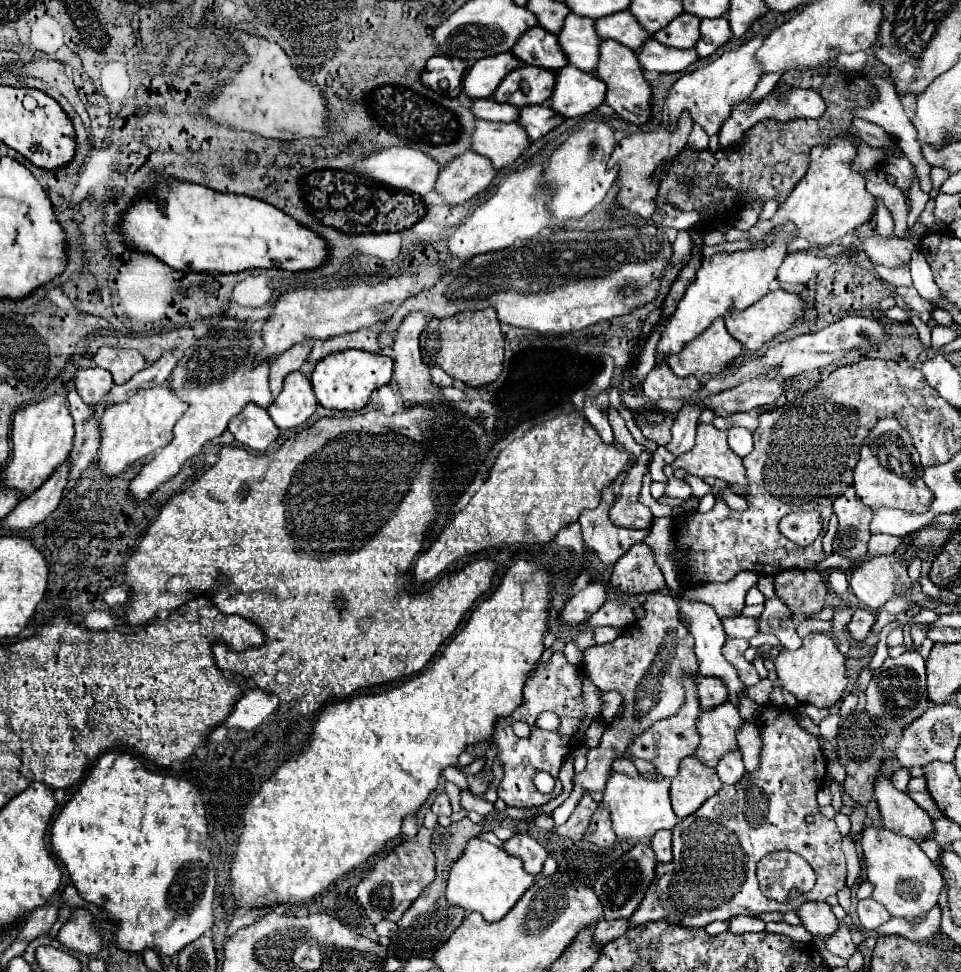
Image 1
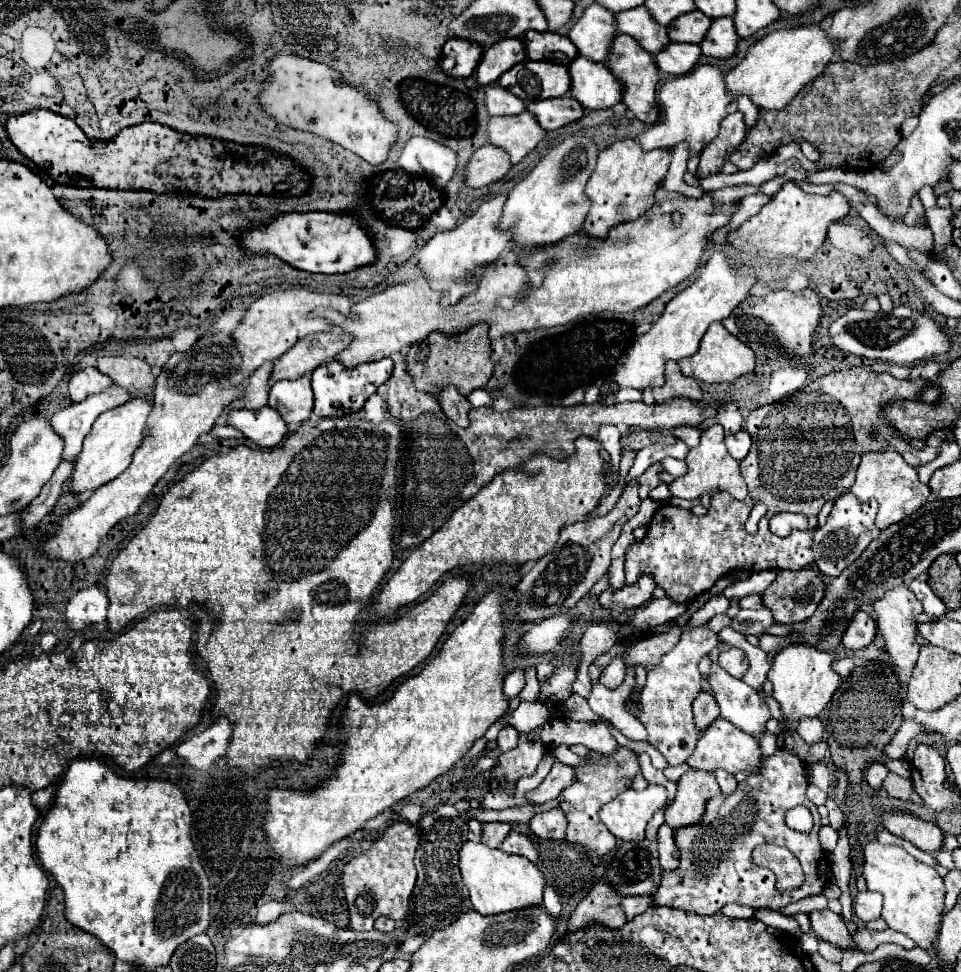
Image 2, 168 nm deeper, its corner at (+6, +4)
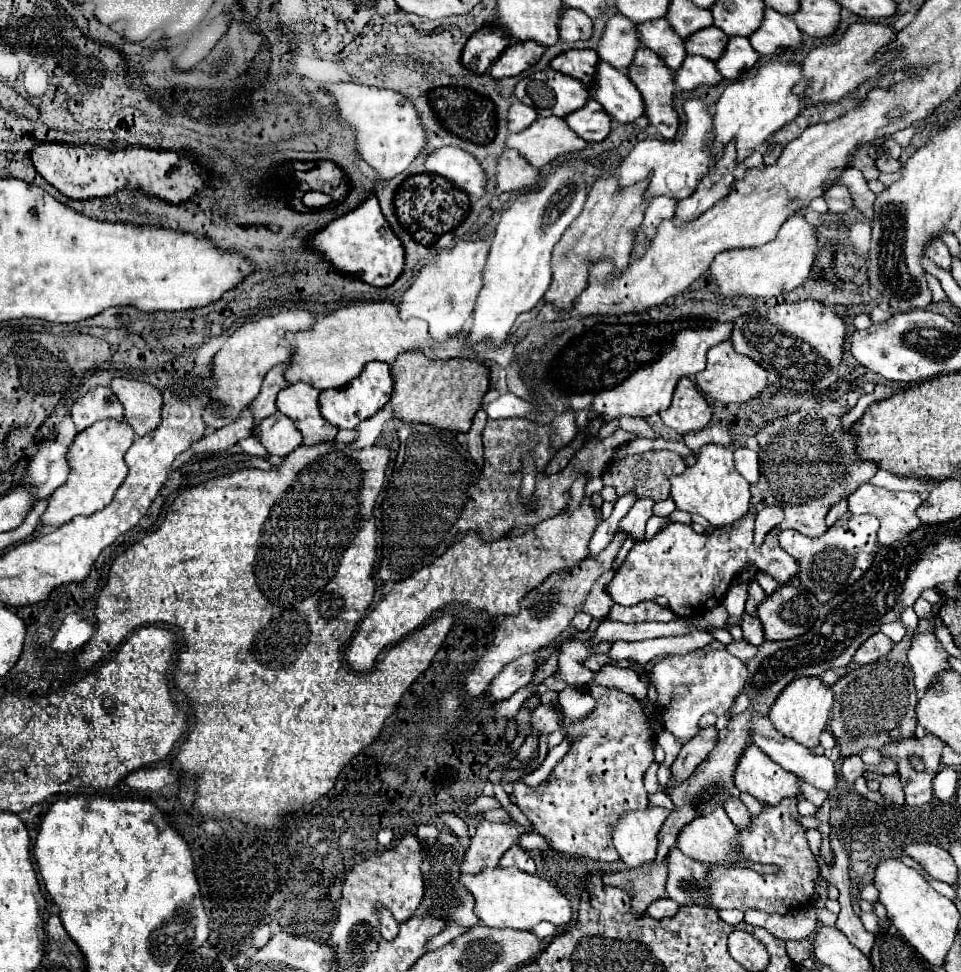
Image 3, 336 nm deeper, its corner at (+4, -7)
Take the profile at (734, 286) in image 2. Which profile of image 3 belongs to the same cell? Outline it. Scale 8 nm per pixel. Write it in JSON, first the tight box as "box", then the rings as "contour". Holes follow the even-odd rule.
{"box":[590,323,732,423],"contour":[[[716,323],[712,329],[692,329],[692,331],[678,333],[676,339],[668,347],[664,347],[660,359],[656,359],[654,363],[632,373],[622,385],[608,389],[608,391],[602,391],[602,395],[598,393],[592,401],[592,407],[590,407],[592,415],[602,417],[602,421],[608,423],[612,419],[620,419],[622,415],[650,417],[658,411],[668,409],[678,381],[682,377],[694,377],[696,373],[700,373],[706,367],[708,349],[730,339],[730,333],[732,333],[730,323]]]}

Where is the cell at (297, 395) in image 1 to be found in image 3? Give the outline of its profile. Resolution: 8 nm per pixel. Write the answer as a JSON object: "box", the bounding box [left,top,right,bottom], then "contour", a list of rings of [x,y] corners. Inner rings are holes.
{"box":[278,383,338,445],"contour":[[[294,383],[278,393],[278,409],[288,415],[304,435],[304,445],[316,445],[322,441],[332,441],[338,427],[330,427],[322,419],[318,407],[320,391],[308,383]]]}

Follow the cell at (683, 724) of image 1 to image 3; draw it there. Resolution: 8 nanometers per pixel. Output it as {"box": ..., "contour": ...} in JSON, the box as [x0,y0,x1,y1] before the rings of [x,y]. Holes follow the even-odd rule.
{"box":[652,651,746,743],"contour":[[[712,651],[704,657],[698,653],[671,655],[652,669],[658,689],[658,705],[662,709],[664,729],[668,729],[682,743],[698,733],[698,719],[704,713],[724,715],[736,697],[742,693],[746,683],[746,667],[740,659],[732,657],[728,651]]]}

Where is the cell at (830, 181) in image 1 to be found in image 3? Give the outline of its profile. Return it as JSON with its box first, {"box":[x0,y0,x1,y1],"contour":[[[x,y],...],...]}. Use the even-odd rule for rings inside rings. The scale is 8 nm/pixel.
{"box":[710,215,816,297],"contour":[[[792,215],[780,227],[774,241],[752,247],[732,249],[720,253],[710,265],[710,279],[716,283],[718,293],[724,297],[778,297],[800,287],[810,275],[816,255],[816,233],[814,227],[800,215]]]}

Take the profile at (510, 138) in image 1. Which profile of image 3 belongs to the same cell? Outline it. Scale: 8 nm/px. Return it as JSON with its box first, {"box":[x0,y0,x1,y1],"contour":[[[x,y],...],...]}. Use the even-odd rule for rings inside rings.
{"box":[508,117,588,167],"contour":[[[538,117],[528,129],[510,135],[508,147],[518,149],[530,165],[544,167],[556,157],[580,151],[588,143],[568,129],[566,121],[560,117]]]}

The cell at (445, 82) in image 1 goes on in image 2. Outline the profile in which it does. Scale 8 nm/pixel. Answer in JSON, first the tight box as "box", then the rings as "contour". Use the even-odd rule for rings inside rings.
{"box":[440,40,482,78],"contour":[[[448,40],[440,52],[440,68],[452,78],[468,78],[474,72],[480,56],[482,50],[478,44],[466,40]]]}

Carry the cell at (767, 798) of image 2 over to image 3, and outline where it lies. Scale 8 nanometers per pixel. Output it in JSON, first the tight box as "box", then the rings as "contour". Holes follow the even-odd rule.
{"box":[710,799,818,915],"contour":[[[784,799],[780,805],[772,807],[766,805],[760,817],[752,819],[750,827],[740,831],[738,845],[744,859],[750,861],[762,861],[772,863],[780,867],[778,877],[766,877],[752,869],[744,867],[710,867],[710,903],[722,911],[722,909],[758,909],[766,913],[778,913],[786,915],[790,911],[806,909],[812,903],[814,893],[814,879],[818,875],[818,863],[804,839],[804,827],[794,821],[798,799]]]}

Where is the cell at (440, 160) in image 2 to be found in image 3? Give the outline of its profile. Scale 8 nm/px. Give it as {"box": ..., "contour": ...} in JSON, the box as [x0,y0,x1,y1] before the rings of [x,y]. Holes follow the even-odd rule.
{"box":[426,147,486,197],"contour":[[[442,147],[428,155],[426,171],[442,175],[464,189],[470,197],[482,197],[486,193],[486,173],[474,155],[460,147]]]}

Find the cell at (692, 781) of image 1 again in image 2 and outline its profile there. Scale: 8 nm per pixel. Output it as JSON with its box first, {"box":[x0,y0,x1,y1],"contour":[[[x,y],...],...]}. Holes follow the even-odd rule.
{"box":[666,768,720,828],"contour":[[[690,768],[676,788],[676,798],[666,808],[666,824],[670,828],[682,828],[696,824],[704,814],[704,804],[708,798],[718,796],[720,788],[712,772]]]}

